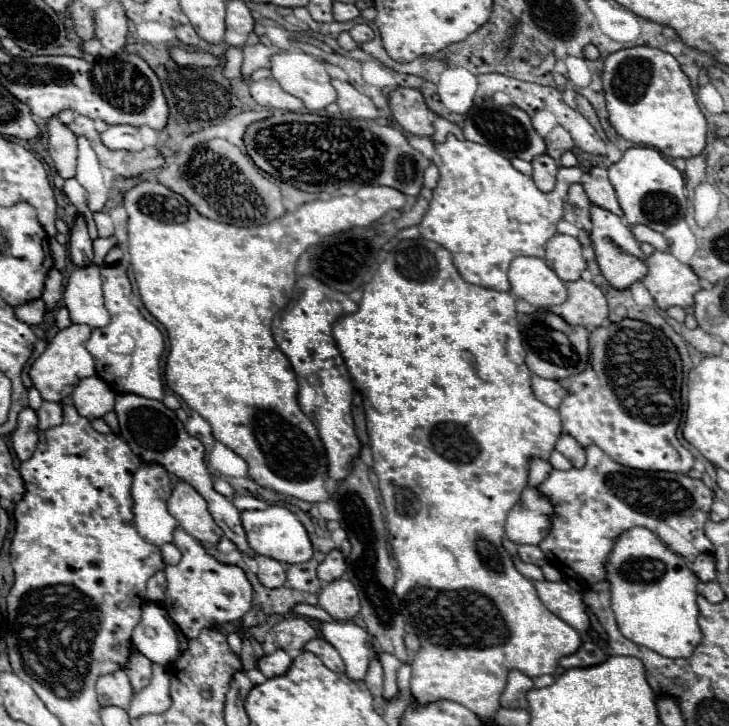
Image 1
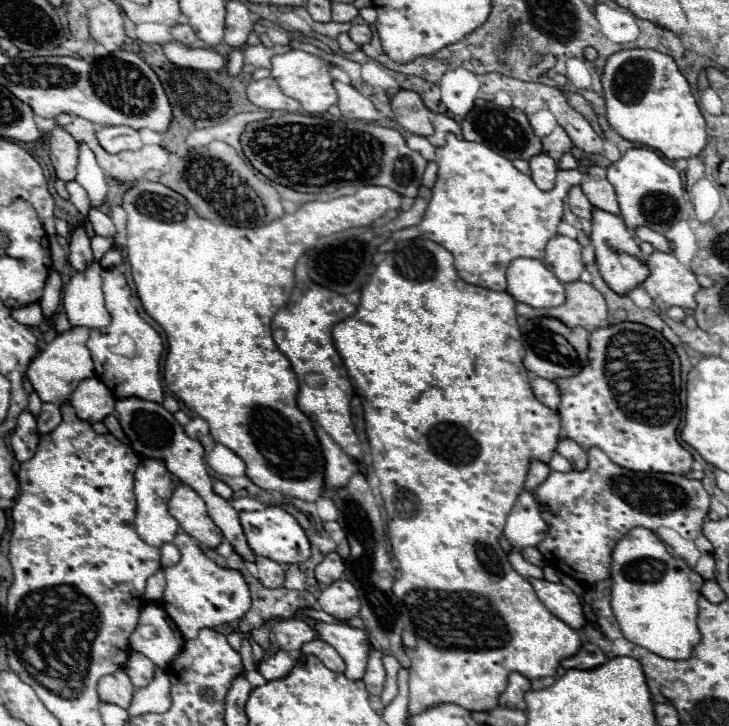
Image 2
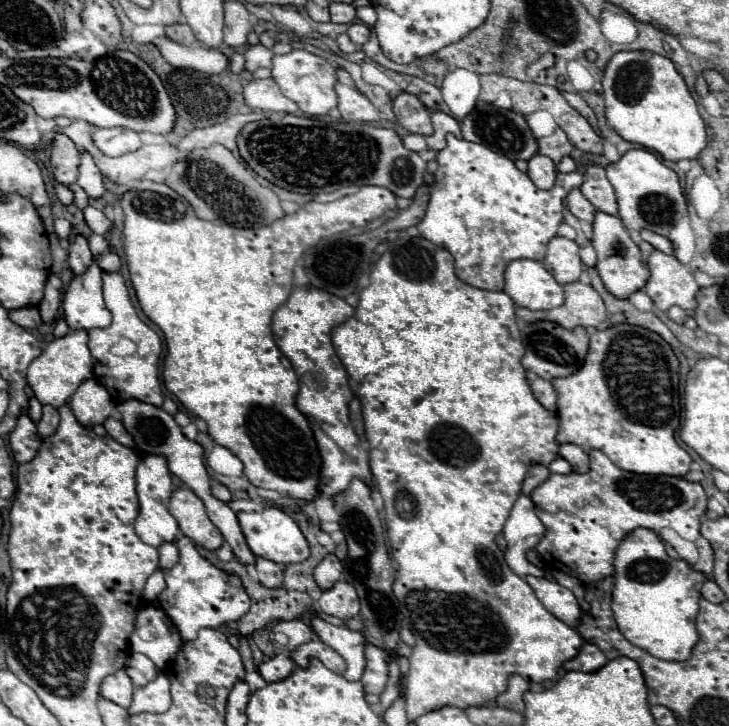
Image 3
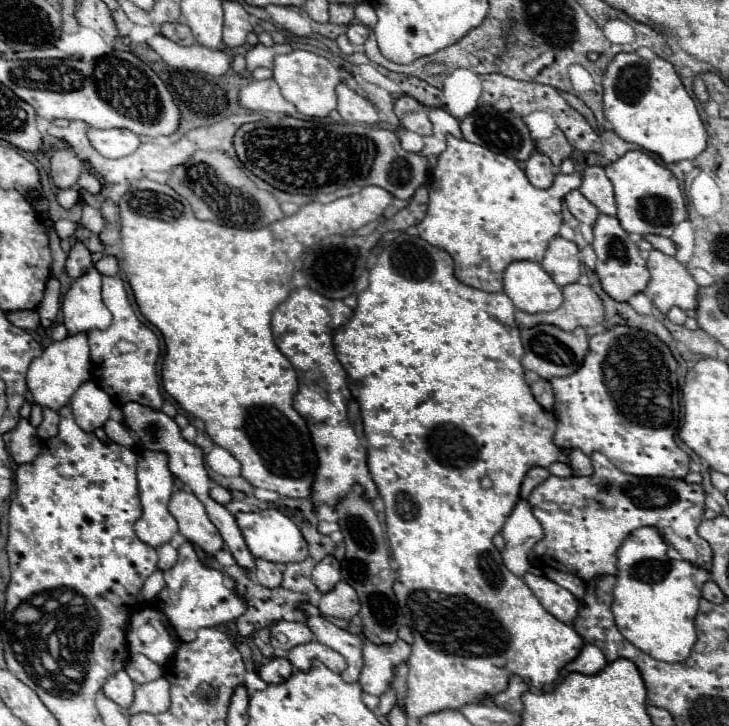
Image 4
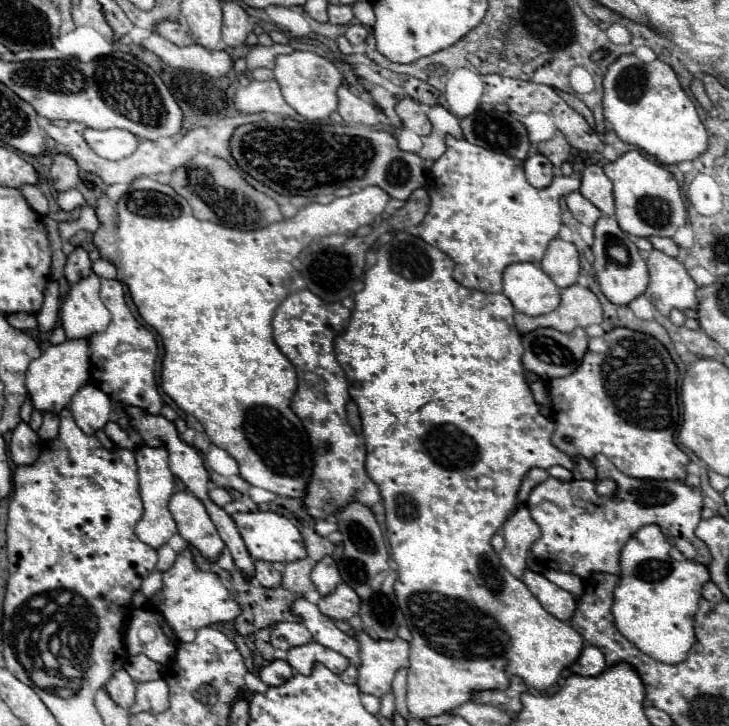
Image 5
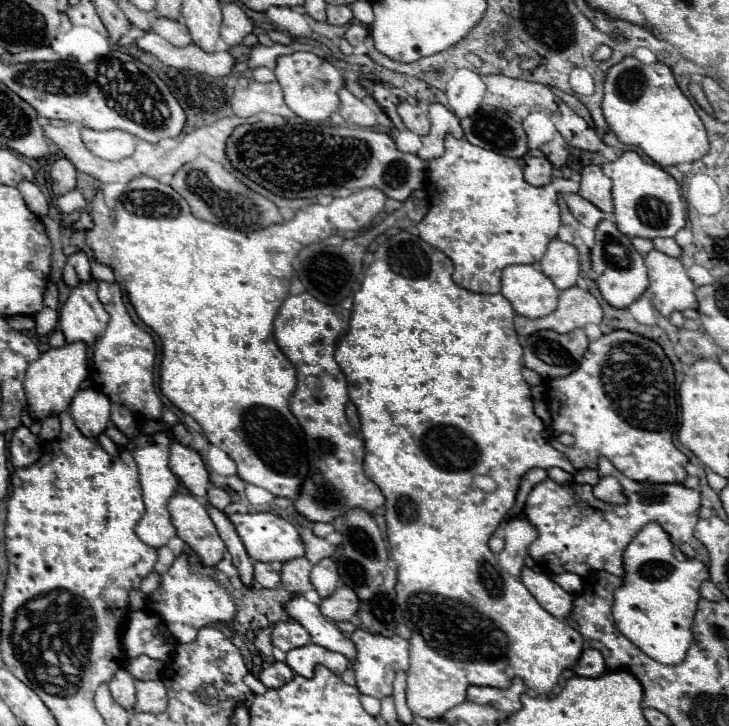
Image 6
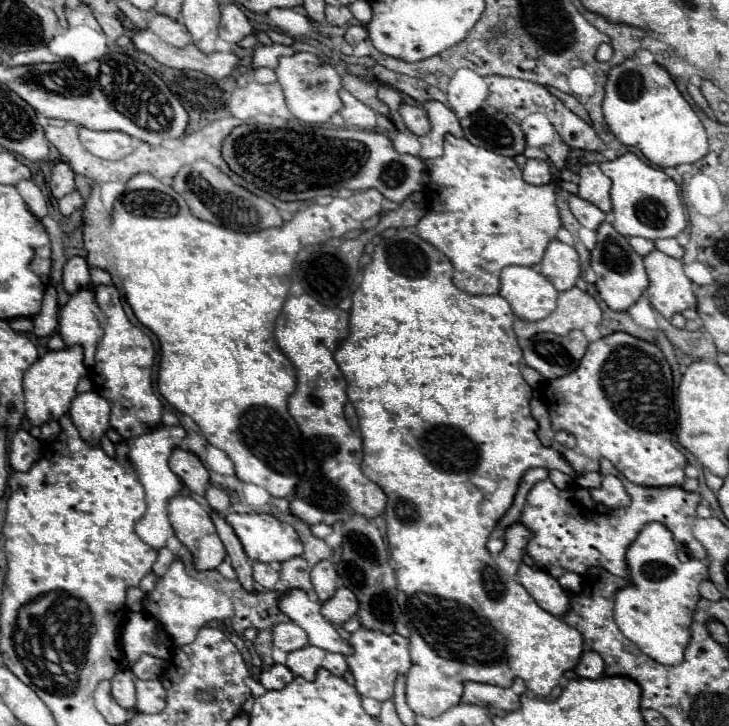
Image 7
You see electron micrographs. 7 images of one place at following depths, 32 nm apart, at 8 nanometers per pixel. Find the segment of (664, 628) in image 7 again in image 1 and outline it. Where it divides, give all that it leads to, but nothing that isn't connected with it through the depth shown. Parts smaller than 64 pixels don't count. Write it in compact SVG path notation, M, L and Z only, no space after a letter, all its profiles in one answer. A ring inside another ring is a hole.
M636 526L624 532L616 540L616 546L608 558L606 570L608 570L610 592L612 592L612 610L616 614L620 632L634 644L646 646L666 658L692 656L694 648L702 640L702 632L698 628L698 606L696 606L698 576L686 566L684 558L668 550L668 546L654 532L650 532L648 528Z

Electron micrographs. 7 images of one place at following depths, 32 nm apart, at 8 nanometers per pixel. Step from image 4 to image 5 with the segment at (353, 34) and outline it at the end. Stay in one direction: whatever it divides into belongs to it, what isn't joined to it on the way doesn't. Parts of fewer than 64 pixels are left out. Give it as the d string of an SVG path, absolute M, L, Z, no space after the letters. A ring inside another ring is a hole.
M350 24L344 36L348 38L348 42L350 42L352 46L356 46L356 44L364 42L364 38L368 36L368 28L366 28L366 26L362 26L362 24Z

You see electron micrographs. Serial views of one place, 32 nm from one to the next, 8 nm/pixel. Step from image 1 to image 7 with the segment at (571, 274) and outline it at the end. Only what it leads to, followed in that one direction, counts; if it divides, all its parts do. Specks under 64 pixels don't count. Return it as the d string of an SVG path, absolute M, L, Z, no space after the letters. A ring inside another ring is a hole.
M552 240L540 262L540 272L554 284L558 292L574 288L574 282L580 276L578 252L560 240Z

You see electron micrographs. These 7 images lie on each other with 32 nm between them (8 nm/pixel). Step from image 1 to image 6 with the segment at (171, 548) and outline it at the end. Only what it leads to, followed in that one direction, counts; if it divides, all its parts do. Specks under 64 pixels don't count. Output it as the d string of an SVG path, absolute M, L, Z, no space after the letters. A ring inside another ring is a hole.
M162 546L160 550L158 550L158 562L156 562L156 566L154 566L154 570L158 572L158 574L164 574L170 566L172 566L172 562L174 562L174 552L168 548L168 546Z

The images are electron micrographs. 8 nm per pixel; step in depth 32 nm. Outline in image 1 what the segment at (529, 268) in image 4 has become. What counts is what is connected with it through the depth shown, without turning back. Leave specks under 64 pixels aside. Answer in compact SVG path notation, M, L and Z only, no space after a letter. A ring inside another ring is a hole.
M518 256L508 270L510 292L536 308L550 308L566 300L566 286L542 258Z

